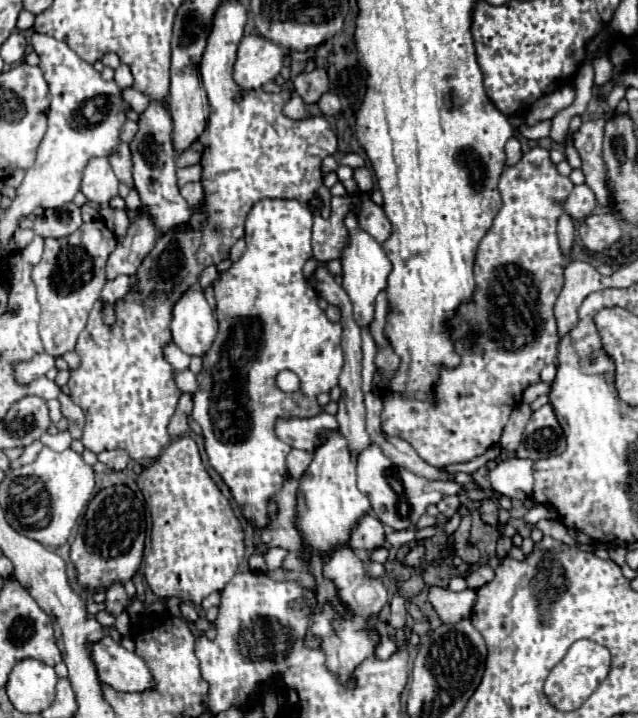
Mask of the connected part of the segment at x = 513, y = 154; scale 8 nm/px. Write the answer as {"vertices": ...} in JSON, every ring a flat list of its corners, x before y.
{"vertices":[[509,138,507,146,505,146,505,152,507,152,507,166,515,166,521,158,521,144,517,138]]}

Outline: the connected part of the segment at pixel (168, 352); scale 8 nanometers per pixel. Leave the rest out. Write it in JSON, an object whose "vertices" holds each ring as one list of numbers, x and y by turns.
{"vertices":[[167,342,167,344,163,346,163,354,165,354,165,360,173,366,175,372,187,370,187,366,189,366,189,356,183,354,173,342]]}

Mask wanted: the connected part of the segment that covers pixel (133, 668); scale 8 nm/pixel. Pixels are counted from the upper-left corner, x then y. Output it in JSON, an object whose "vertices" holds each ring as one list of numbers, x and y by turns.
{"vertices":[[111,636,91,646,91,658,101,682,121,692,147,692,155,688,155,678,141,656,125,650]]}

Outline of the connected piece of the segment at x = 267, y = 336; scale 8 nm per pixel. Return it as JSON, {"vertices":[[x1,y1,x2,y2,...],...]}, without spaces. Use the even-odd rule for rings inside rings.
{"vertices":[[263,200,263,202,257,202,249,216,247,216,247,222,245,222,245,242,247,242,247,250,245,254,233,262,233,266,225,272,219,274,219,278,215,280,215,300,217,300,217,336,211,344,211,348,207,350,207,354,203,356,203,370,197,374,197,382,199,382,199,388,197,392,193,394,193,420,201,426,203,430,203,440,205,440,205,454,207,454,207,460,209,464,217,470,217,474,223,478,223,482,227,484,227,488,231,490,231,496,233,500,237,502,239,510,241,510,241,516,247,520,247,524,255,526,255,528,267,528,271,524,271,520,277,518,277,502,273,500,275,494,281,492,285,480,287,480,287,454,291,452,291,446,287,446,277,434,275,434,275,424,277,420,287,420,287,418,311,418,311,416,317,416,321,414,321,406,317,406,317,394,321,392,329,392,333,386,337,386,337,378,339,378,339,370,343,368,343,350,341,350,341,324,333,324,327,320,325,312,319,308,317,300,317,292,309,286,309,282,305,280,303,276,303,264,309,260,311,256,311,224,313,224,313,212,311,208,307,208,305,204,297,202,297,200],[281,370,291,370,299,376,299,382,301,382,301,388,299,392,293,392,293,394,285,394,277,388,275,384,275,376,281,372],[285,398,293,398,297,402,297,408,293,410,285,410,283,408,283,400]]}

